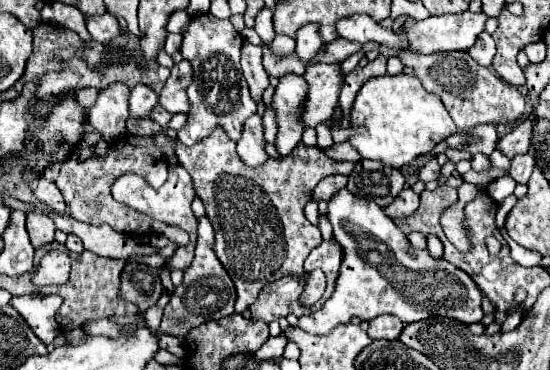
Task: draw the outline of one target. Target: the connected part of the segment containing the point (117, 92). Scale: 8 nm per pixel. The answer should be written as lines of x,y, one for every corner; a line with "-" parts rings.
115,82
103,90
89,110
89,126
103,134
107,142
125,134
125,120
129,118
129,86

